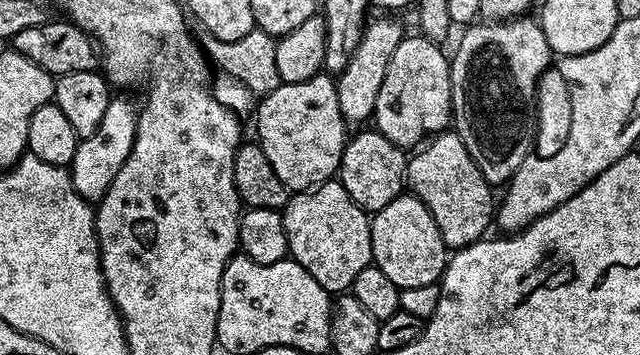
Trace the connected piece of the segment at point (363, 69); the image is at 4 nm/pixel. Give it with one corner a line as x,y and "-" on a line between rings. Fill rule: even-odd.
395,17
372,18
364,26
361,45
357,45
357,53
349,59
349,65
335,79
337,101
341,101
341,113
348,125
363,125
372,118
377,105
377,93
381,89
381,81
385,81
385,69
389,69
389,57
393,57
393,49
401,45
405,38
405,30

